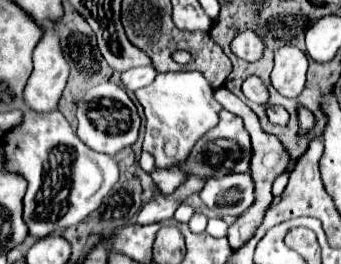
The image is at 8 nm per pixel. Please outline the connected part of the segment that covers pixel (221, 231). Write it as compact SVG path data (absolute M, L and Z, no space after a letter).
M211 217L207 223L207 233L215 235L215 237L223 237L223 235L227 235L227 223L219 217Z

